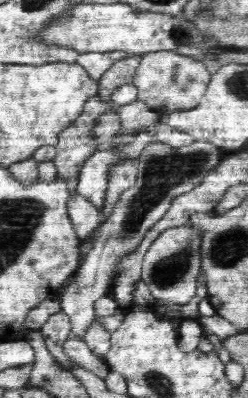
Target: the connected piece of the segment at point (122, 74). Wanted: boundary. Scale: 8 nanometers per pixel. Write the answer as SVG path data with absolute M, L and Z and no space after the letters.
M141 55L127 56L116 61L107 71L106 75L98 83L98 95L107 102L112 101L113 91L119 89L121 85L131 83L135 74L135 69L139 67Z

